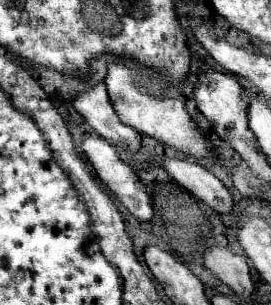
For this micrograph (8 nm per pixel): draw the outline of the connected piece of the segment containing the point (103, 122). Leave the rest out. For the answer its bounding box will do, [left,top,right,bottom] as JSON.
[71,83,139,149]

